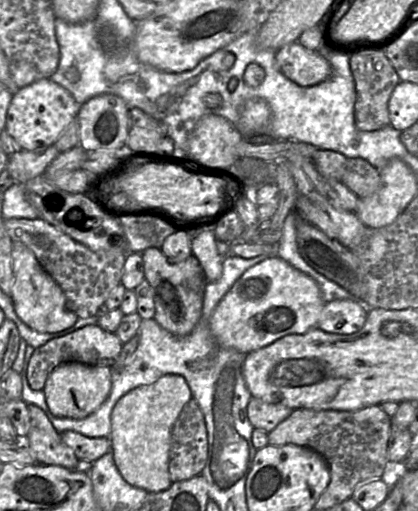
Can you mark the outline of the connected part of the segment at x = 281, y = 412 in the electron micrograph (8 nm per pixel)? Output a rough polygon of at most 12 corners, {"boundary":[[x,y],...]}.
{"boundary":[[252,397],[247,415],[269,433],[294,410]]}

